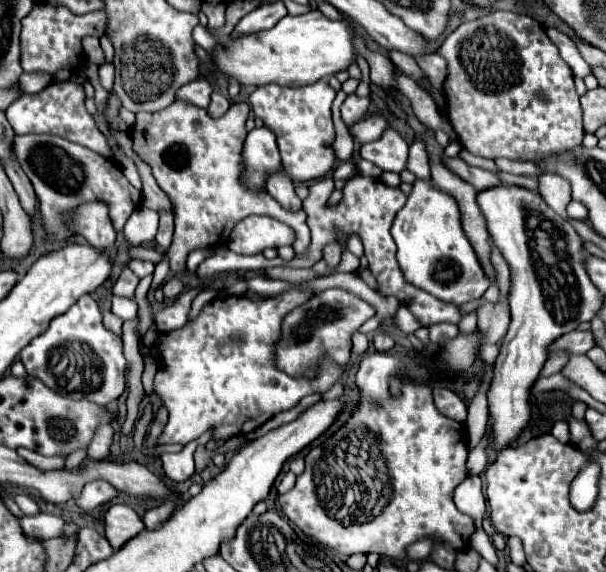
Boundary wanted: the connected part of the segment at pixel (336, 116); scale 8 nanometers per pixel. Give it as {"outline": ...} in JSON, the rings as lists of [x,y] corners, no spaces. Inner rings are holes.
{"outline":[[[342,89],[337,91],[336,98],[332,105],[332,118],[336,131],[334,140],[334,151],[338,161],[348,161],[354,152],[354,141],[345,126],[340,113],[340,107],[346,98]]]}

